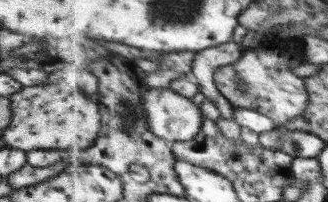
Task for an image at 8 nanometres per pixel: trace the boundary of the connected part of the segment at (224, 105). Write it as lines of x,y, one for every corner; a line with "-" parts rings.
223,43
198,52
193,64
191,77
198,80
199,85
202,86
201,92
215,104
221,113
220,117
224,119
234,120
234,107
216,87
214,74
220,66
230,66
239,61
243,53
244,48
240,43

